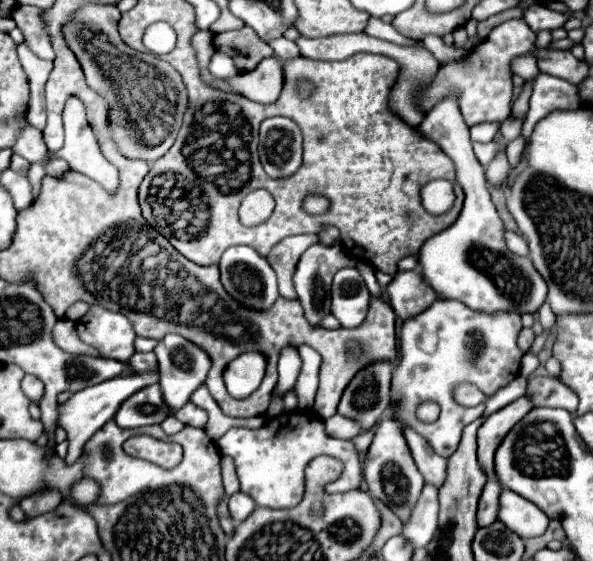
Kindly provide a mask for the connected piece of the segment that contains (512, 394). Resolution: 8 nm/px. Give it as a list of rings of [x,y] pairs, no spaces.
[[[518,376],[518,378],[514,378],[508,386],[500,388],[492,398],[486,398],[486,402],[484,402],[484,404],[486,404],[484,416],[490,416],[490,414],[494,414],[496,410],[500,410],[500,408],[508,406],[510,402],[518,400],[520,396],[524,396],[524,394],[526,394],[526,384],[528,384],[528,380],[526,380],[524,376]]]

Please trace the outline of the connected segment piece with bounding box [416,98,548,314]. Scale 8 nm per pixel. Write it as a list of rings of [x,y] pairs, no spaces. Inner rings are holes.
[[[452,98],[440,102],[426,114],[416,130],[420,130],[428,140],[434,140],[454,160],[458,182],[466,194],[460,218],[448,226],[448,230],[442,230],[442,234],[428,238],[428,242],[420,248],[418,264],[422,278],[430,284],[438,298],[460,300],[474,310],[516,310],[520,314],[534,314],[546,300],[548,286],[532,262],[510,252],[504,242],[506,228],[486,188],[484,168],[472,152],[468,126],[462,120],[458,104]]]

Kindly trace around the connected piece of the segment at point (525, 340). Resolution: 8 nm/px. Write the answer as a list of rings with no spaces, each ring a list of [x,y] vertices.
[[[522,328],[522,332],[520,332],[520,336],[518,336],[518,346],[522,348],[522,352],[528,352],[530,350],[530,346],[532,346],[532,342],[534,342],[534,330],[532,328]]]

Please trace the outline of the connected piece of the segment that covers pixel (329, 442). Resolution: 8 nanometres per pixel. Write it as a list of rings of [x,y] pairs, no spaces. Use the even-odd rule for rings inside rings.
[[[292,410],[282,412],[270,418],[268,426],[258,430],[250,428],[232,428],[218,442],[220,452],[232,456],[236,462],[236,472],[240,478],[240,490],[254,498],[258,506],[266,508],[294,508],[304,494],[304,468],[306,464],[320,456],[336,456],[344,464],[342,476],[328,484],[328,492],[348,492],[356,490],[362,484],[362,466],[358,458],[358,450],[350,440],[338,440],[326,434],[324,420],[316,418],[308,410]],[[274,424],[282,424],[276,426]]]

